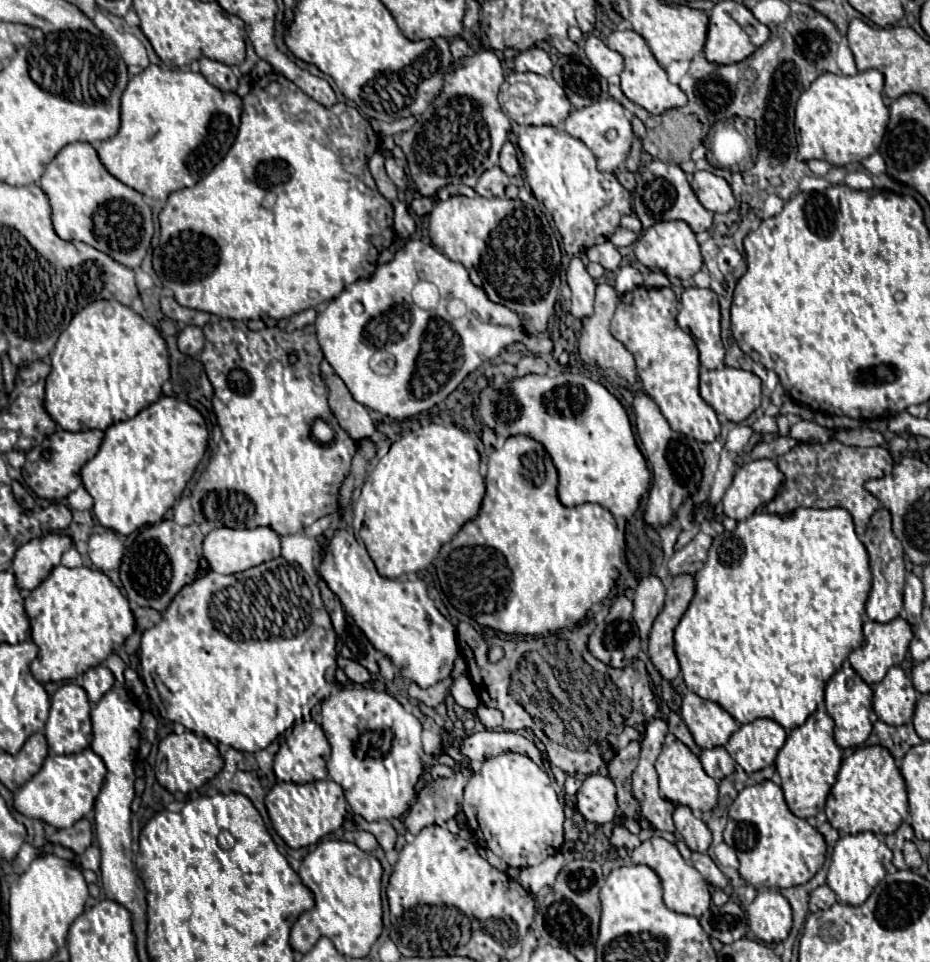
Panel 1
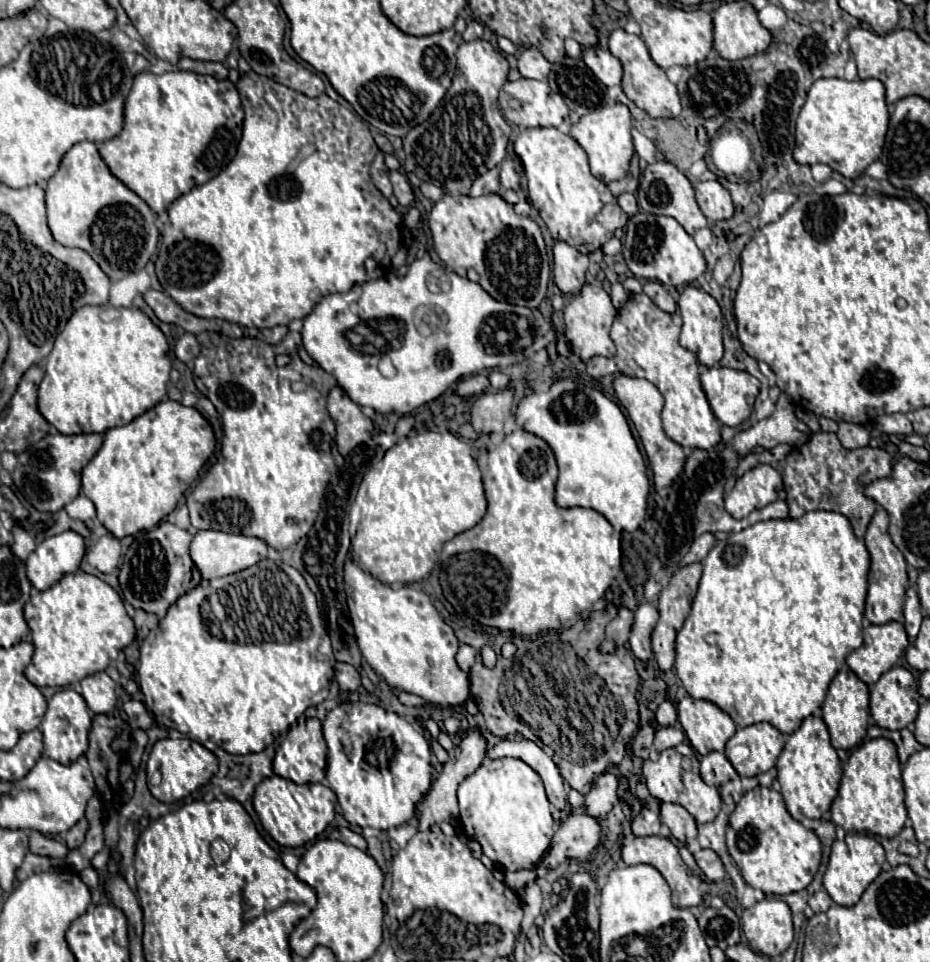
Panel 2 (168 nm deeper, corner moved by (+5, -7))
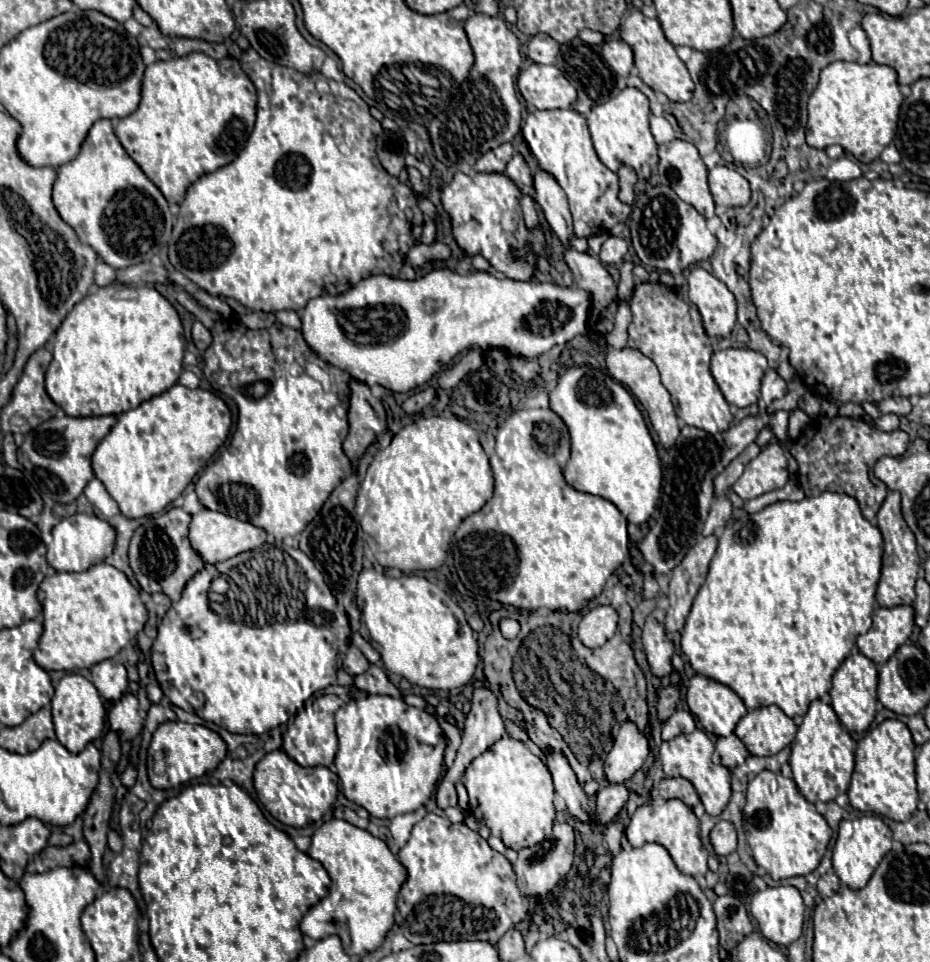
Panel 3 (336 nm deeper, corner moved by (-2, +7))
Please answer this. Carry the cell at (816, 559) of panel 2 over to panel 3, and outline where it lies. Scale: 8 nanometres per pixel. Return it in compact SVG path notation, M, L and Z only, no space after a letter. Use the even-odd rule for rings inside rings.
M822 492L814 498L804 498L800 502L776 502L768 508L750 514L746 522L738 520L726 526L722 536L718 538L718 550L710 562L710 572L706 576L704 586L694 598L692 610L686 618L684 630L682 630L682 654L688 658L690 666L706 676L712 678L728 688L732 688L746 708L754 710L760 706L778 706L786 716L804 716L810 702L816 698L822 698L830 686L832 676L836 668L844 662L844 658L850 654L852 646L856 644L856 638L870 630L872 626L872 610L874 610L874 594L880 580L880 566L882 566L882 536L876 526L872 526L860 512L858 502L848 494L836 494L836 492Z

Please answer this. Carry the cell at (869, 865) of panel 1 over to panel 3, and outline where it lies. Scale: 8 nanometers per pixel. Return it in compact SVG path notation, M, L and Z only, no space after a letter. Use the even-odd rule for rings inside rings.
M878 816L842 820L840 832L836 838L836 846L834 846L834 856L832 856L832 866L834 866L834 872L840 878L840 882L850 888L856 888L856 890L864 888L866 882L870 880L872 872L880 864L880 860L890 850L890 844L892 844L892 832Z

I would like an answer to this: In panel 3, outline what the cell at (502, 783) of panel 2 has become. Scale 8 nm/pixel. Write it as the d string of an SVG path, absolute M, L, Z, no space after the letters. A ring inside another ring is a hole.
M512 738L498 740L488 752L480 754L466 768L462 784L470 796L470 812L490 828L508 848L522 850L544 842L556 818L554 786L546 764L522 742Z

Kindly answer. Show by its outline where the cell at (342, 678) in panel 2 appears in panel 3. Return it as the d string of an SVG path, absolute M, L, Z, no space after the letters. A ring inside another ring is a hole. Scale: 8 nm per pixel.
M350 646L348 652L346 652L346 658L344 658L344 670L350 674L350 676L358 676L358 674L364 674L368 670L368 660L364 658L364 654L356 648L356 646Z

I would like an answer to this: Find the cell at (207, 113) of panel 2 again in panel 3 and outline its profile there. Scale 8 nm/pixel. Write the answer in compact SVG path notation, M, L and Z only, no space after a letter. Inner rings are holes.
M202 52L146 66L142 100L134 114L120 118L114 132L128 156L160 188L170 204L180 204L186 188L202 174L230 164L244 148L256 120L256 88L236 58L214 60Z

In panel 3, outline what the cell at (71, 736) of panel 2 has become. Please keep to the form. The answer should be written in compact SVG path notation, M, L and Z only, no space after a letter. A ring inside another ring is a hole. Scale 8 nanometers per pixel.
M66 674L58 682L56 694L52 698L52 718L54 718L58 742L64 744L70 752L80 752L88 742L96 740L102 734L104 716L106 716L106 710L102 706L100 694L96 692L90 680L86 680L80 674Z

